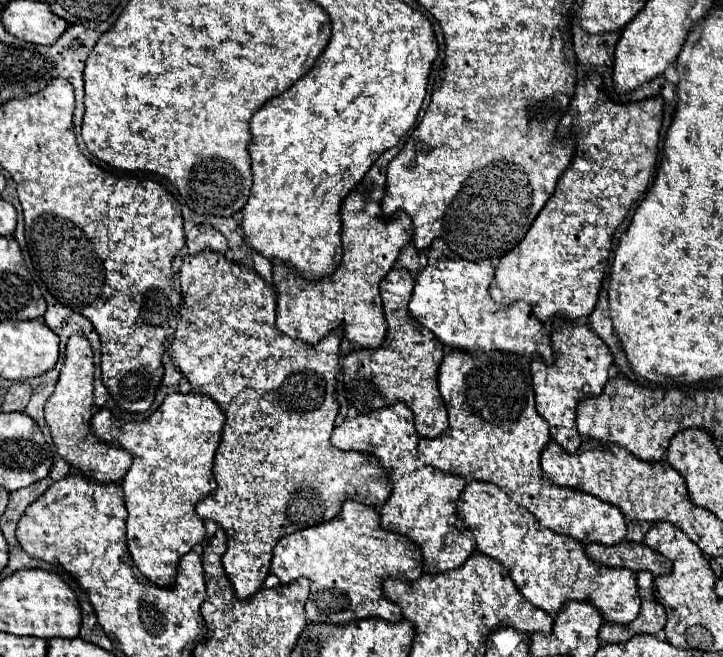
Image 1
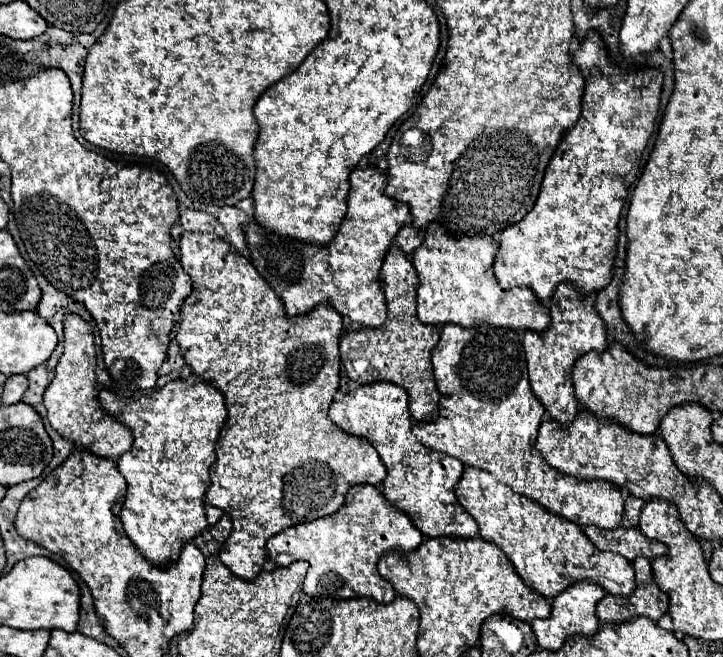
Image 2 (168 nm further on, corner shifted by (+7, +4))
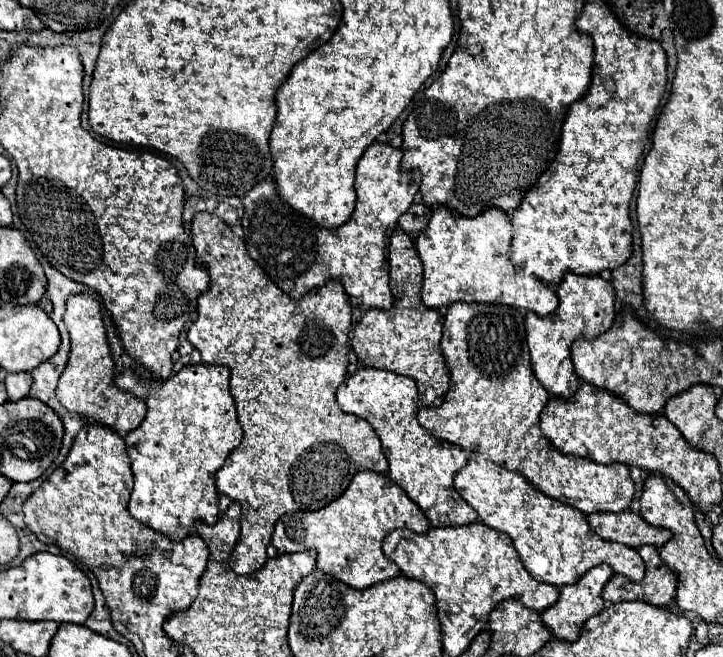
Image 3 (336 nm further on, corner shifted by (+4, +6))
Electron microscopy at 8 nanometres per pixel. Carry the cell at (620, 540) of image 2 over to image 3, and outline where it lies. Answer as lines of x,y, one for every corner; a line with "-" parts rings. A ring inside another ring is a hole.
630,510
620,514
590,514
588,524
600,538
620,542
630,548
640,548
644,544
662,548
672,538
670,530
654,528

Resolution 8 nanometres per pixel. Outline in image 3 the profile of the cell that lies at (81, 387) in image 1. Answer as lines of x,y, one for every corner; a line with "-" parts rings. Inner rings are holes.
74,294
68,298
64,322
70,332
72,348
68,364
56,386
56,398
72,416
102,424
120,436
130,434
140,426
146,410
144,402
138,402
136,396
118,390
114,384
114,360
106,342
106,330
98,302
90,294

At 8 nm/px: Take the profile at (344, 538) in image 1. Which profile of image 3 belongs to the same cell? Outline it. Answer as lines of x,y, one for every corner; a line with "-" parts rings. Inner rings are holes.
360,472
352,478
348,490
336,500
316,512
286,514
276,522
272,546
280,554
316,550
316,570
344,582
350,588
364,590
372,584
400,576
400,570
382,554
382,540
388,532
408,528
416,534
430,530
424,512
396,486
386,474

